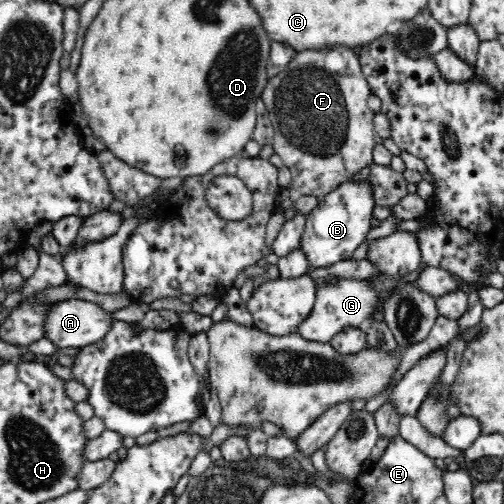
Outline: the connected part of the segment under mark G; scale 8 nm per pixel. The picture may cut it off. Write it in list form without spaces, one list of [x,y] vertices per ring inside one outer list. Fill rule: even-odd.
[[[366,280],[335,281],[338,286],[320,286],[316,290],[316,304],[312,314],[304,319],[299,326],[299,333],[306,339],[314,342],[330,342],[332,338],[344,330],[346,326],[366,328],[370,318],[377,312],[377,292],[371,288]]]

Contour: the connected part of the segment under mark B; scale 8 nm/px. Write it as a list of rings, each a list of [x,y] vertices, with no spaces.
[[[343,182],[338,188],[323,196],[313,211],[306,215],[305,230],[301,241],[302,253],[310,268],[328,268],[337,262],[353,258],[353,253],[370,232],[374,210],[374,197],[370,183]]]

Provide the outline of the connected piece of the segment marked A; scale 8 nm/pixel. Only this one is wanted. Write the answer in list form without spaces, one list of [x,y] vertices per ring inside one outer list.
[[[64,300],[48,306],[46,318],[44,318],[44,336],[42,337],[50,340],[59,349],[80,349],[104,338],[104,334],[108,333],[113,321],[112,313],[108,313],[92,302]]]

